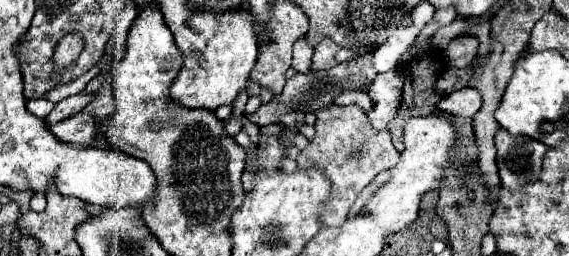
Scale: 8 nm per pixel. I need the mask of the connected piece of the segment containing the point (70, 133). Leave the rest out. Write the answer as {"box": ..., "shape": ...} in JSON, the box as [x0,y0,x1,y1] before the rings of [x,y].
{"box":[51,114,93,142],"shape":[[[77,114],[75,118],[51,126],[51,132],[63,142],[87,142],[93,138],[93,118]]]}

